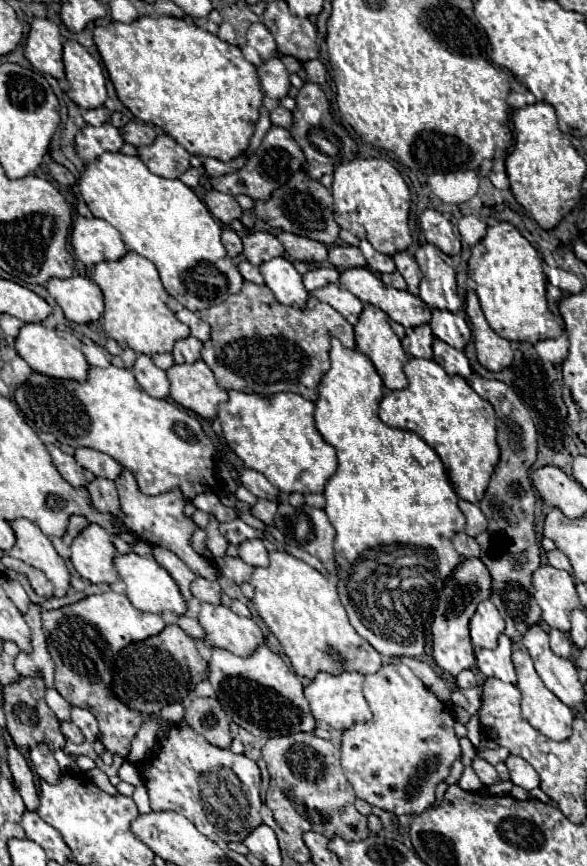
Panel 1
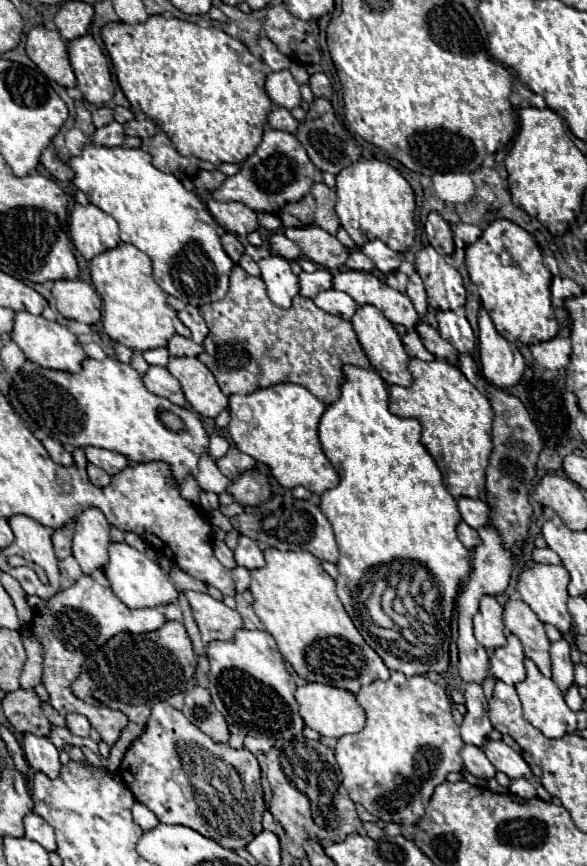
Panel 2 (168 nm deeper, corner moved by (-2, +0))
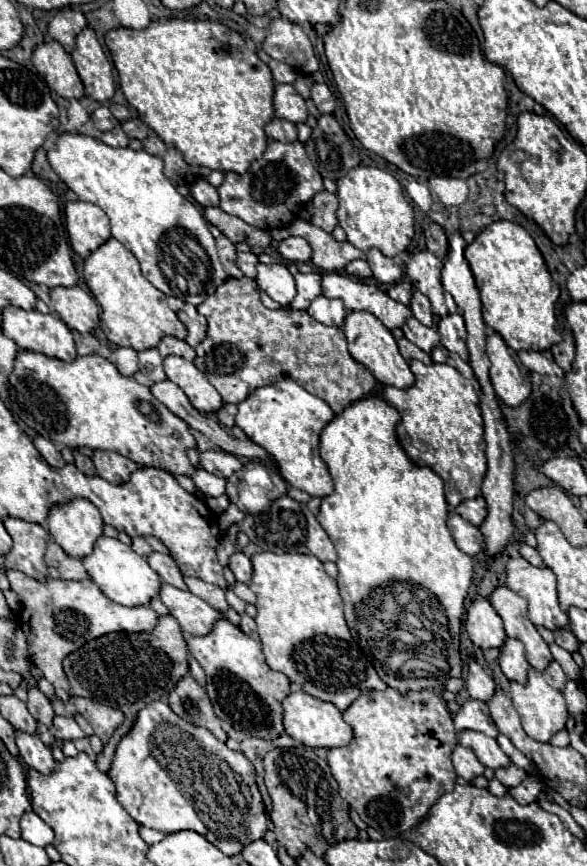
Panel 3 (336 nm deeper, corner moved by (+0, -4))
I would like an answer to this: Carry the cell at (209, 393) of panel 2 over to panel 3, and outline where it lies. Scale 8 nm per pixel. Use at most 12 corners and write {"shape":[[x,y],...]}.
{"shape":[[183,357],[163,361],[177,383],[201,413],[217,413],[223,399],[207,375]]}

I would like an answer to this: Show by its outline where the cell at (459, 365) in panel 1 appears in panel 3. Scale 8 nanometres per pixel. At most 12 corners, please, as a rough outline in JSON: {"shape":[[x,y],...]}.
{"shape":[[415,317],[403,333],[425,353],[441,347],[437,329],[421,325]]}

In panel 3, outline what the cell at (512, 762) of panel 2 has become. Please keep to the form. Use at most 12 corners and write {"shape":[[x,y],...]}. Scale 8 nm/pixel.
{"shape":[[465,731],[459,743],[473,749],[489,769],[505,769],[511,759],[497,741]]}

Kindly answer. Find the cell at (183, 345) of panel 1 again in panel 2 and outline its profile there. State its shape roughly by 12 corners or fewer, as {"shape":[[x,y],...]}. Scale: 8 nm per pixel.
{"shape":[[173,335],[167,349],[171,357],[197,357],[203,347],[193,339]]}

